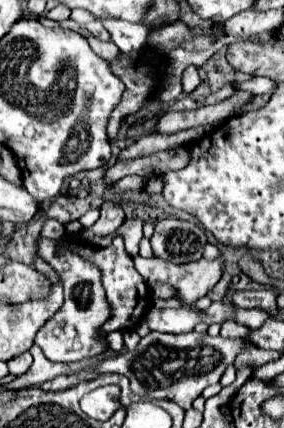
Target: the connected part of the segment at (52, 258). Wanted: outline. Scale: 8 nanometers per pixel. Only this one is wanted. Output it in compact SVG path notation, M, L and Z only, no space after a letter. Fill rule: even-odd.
M37 238L37 256L43 258L61 278L65 302L35 334L35 344L43 350L43 354L53 362L73 362L87 356L97 356L105 350L105 338L99 338L99 326L109 318L109 302L105 300L105 290L101 284L101 276L93 264L85 264L77 252L63 252L55 256L57 242L49 238Z

